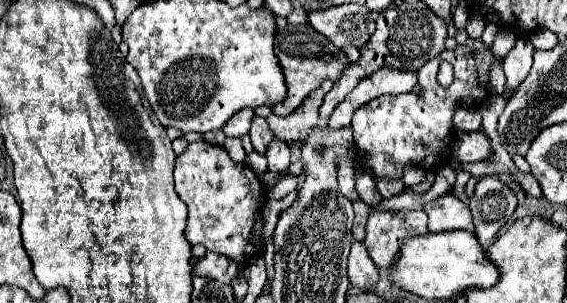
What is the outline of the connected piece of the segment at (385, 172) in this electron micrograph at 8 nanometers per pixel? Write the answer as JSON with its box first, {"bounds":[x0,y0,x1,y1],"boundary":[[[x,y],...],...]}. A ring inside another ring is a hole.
{"bounds":[353,39,501,179],"boundary":[[[467,39],[465,45],[457,45],[453,51],[445,49],[435,59],[427,61],[419,71],[417,79],[421,93],[401,95],[379,95],[369,103],[361,105],[353,115],[353,139],[357,155],[365,159],[365,165],[377,179],[403,179],[403,167],[415,165],[433,169],[451,161],[451,143],[455,135],[453,115],[457,109],[481,109],[489,97],[489,71],[501,61],[481,39]],[[449,61],[453,65],[453,83],[449,87],[439,85],[439,65]]]}

